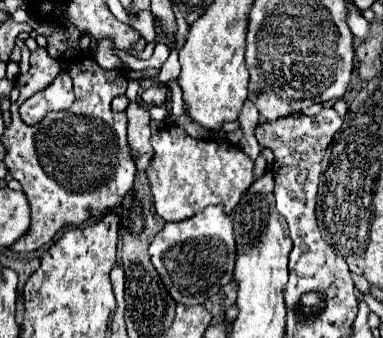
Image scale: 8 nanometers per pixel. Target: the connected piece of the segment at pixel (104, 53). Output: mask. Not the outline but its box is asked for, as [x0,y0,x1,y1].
[95,38,124,69]

